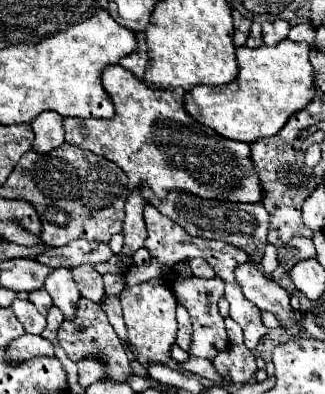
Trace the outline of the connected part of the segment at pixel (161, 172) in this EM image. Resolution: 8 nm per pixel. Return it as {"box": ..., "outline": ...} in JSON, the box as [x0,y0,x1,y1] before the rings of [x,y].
{"box":[66,65,264,203],"outline":[[[120,65],[104,69],[102,81],[108,95],[112,95],[116,115],[112,119],[66,117],[66,141],[122,167],[128,175],[130,191],[140,191],[140,187],[148,185],[160,199],[168,191],[188,191],[202,199],[240,203],[260,203],[264,199],[264,187],[256,175],[250,145],[202,131],[208,127],[196,123],[184,107],[184,89],[154,91]]]}

